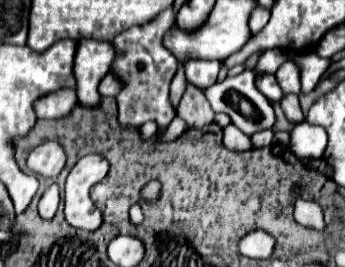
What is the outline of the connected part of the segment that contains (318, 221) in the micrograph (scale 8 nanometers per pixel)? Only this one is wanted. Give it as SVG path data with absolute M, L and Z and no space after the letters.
M298 200L298 202L296 202L296 210L294 210L294 218L296 218L298 222L302 222L304 226L312 226L312 228L316 228L316 230L324 230L322 212L320 212L318 204L314 204L314 202Z

